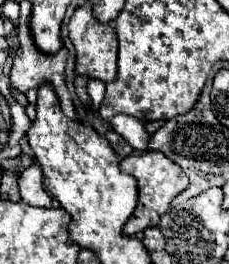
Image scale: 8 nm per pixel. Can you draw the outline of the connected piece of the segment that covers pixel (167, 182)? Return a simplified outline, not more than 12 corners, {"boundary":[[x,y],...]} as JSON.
{"boundary":[[159,150],[125,156],[121,170],[137,178],[139,204],[123,232],[159,226],[189,180]]}

